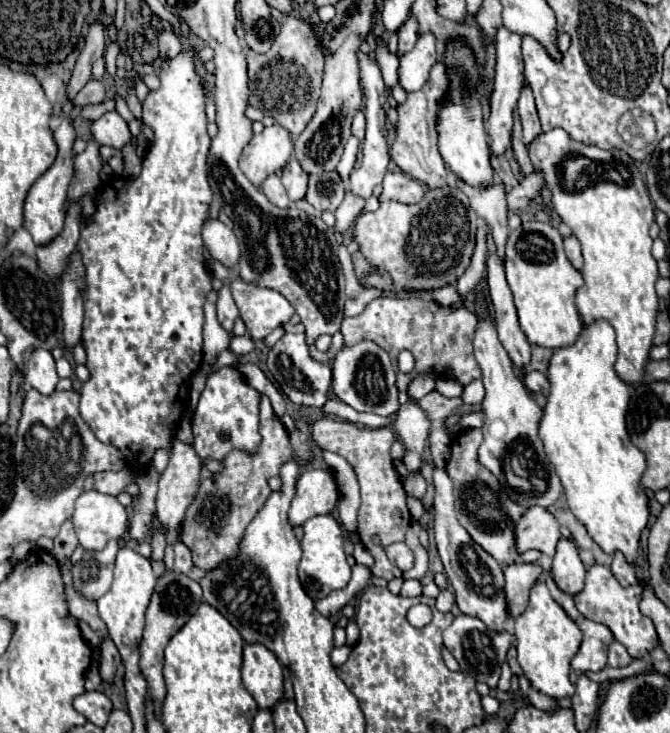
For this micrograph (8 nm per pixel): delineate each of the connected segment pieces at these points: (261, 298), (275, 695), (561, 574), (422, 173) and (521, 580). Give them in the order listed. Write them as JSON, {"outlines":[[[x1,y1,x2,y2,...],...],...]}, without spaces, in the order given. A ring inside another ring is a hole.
{"outlines":[[[241,277,231,281,231,291,241,319,253,339,265,339,295,313,291,303,279,291,245,283]],[[245,643,241,673,245,689,261,709,271,709,283,697,281,663,261,643]],[[561,537,557,543,557,553,553,557,553,567,551,567,553,579,569,595,575,595,583,589,585,581,585,565,579,557,577,545,573,539]],[[437,63,431,69,431,75,427,83,415,91,407,93,407,101,399,105,399,117,397,117,397,137,391,145,391,159,399,165,399,169,407,175,411,175,417,181,423,181,429,189,443,187,447,181,445,163,441,161,439,149,437,149,437,131,435,131,435,115,437,105,441,103,443,95,447,91,447,77,445,77,445,65]],[[513,563,513,565,503,567,509,617,515,619,519,613,525,611,527,601,529,601,529,589,541,573,543,569,535,563]]]}

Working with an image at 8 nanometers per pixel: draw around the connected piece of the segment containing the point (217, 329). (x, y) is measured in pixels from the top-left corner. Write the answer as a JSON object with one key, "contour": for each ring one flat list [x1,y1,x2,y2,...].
{"contour":[[211,291,207,295,207,301,203,305,203,311,205,311,205,331,203,331,203,339,205,339,205,345,203,345,203,359,205,363,215,363,217,361,217,355,229,347,229,333,221,327,217,315,215,315,215,301,217,301,217,293]]}

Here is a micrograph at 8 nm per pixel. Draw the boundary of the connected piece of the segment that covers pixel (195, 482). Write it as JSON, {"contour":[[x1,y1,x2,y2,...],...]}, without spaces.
{"contour":[[173,441,171,449,171,459,167,469,161,473,159,479,159,491,157,491,157,521,165,531,181,531,183,519,187,513,187,507,191,505,191,499,195,499,195,491,199,489,199,471,201,471,201,461,197,453,193,451,191,445,185,445,181,441]]}

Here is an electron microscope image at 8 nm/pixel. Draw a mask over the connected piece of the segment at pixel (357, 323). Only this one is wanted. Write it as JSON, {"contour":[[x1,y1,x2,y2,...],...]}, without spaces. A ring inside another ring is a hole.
{"contour":[[379,297,373,299,361,315,345,317,341,333,345,339,345,347,351,347,365,339,383,347,389,353,391,363,395,367,397,389,405,391,407,385,413,381,413,377,423,373,435,373,435,375,441,373,443,377,453,379,463,387,475,379,481,379,481,367,473,357,473,337,477,325,479,317,469,313,465,307,443,307,437,301,427,301,417,297,411,299],[401,349,409,349,413,357,419,359,419,365,415,367,413,375,405,375,397,369,397,355]]}

